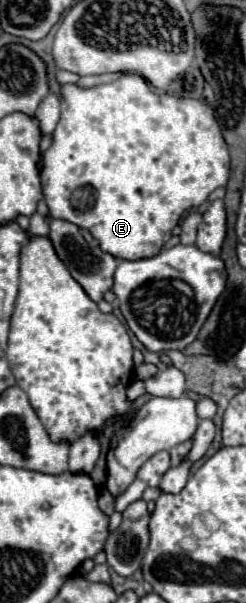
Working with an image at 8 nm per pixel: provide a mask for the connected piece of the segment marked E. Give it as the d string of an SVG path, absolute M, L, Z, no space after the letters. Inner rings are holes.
M126 74L116 82L88 90L66 84L60 96L62 116L54 130L54 142L44 152L44 200L52 218L86 228L104 252L122 260L154 256L170 240L174 226L186 210L200 206L218 186L228 184L228 148L214 110L206 102L156 94L138 74Z

